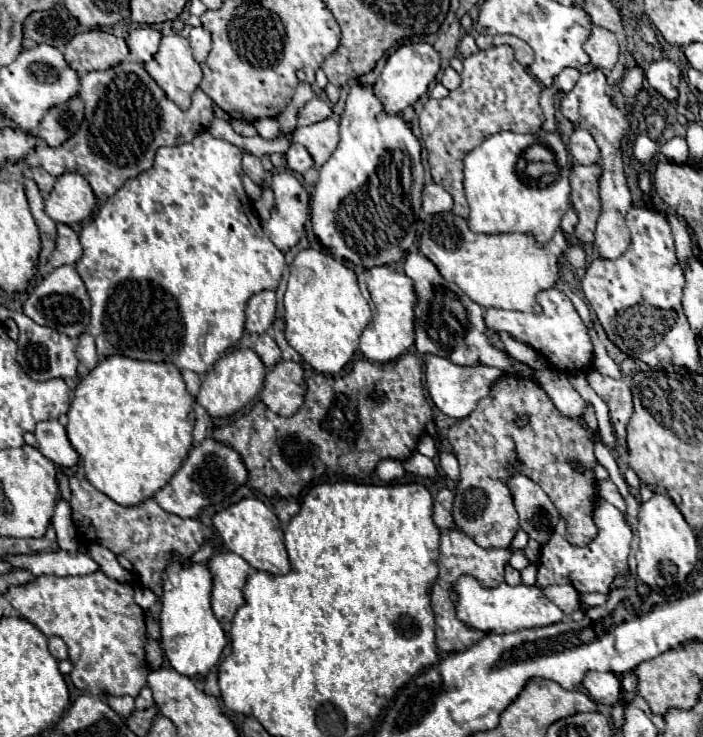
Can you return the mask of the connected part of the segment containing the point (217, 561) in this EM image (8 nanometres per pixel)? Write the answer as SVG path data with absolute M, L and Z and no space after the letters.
M218 553L208 561L214 575L212 609L220 623L234 619L236 611L244 605L244 585L250 573L250 565L236 553Z

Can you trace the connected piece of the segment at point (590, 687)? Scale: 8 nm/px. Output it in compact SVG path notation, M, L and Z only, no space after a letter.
M588 671L584 675L584 689L588 695L602 705L614 705L620 699L620 681L616 679L614 673L598 673L598 671Z

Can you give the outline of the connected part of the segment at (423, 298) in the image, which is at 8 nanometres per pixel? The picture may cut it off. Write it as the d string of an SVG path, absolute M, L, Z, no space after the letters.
M408 251L404 259L404 273L414 281L414 289L418 295L414 307L418 353L440 355L456 365L490 365L502 371L508 365L516 363L506 351L500 351L490 343L488 329L484 325L484 309L474 303L460 287L456 287L456 283L446 281L428 257L418 251Z

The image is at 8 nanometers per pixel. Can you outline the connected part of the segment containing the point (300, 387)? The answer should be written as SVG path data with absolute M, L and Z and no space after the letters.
M280 361L266 373L260 399L266 403L270 411L282 417L290 417L304 403L304 395L304 369L294 361Z

